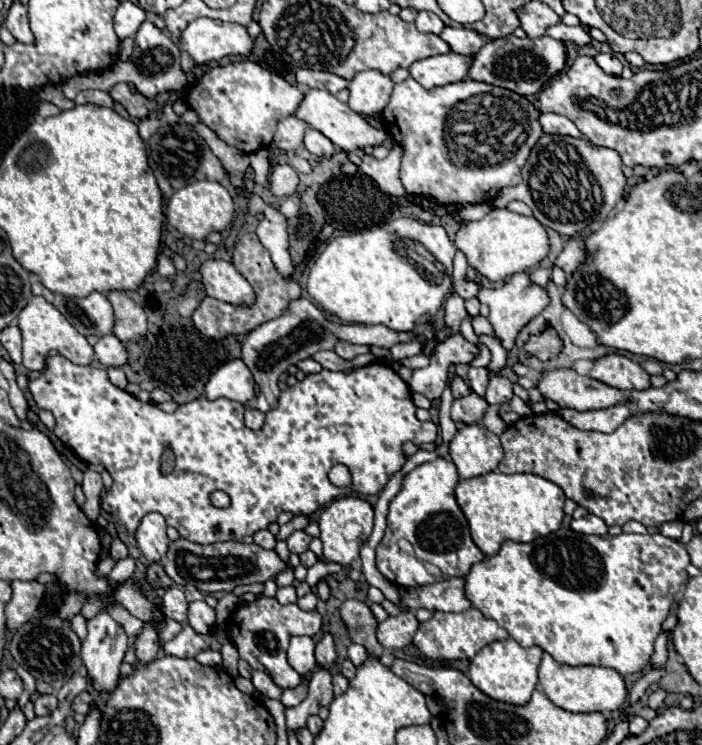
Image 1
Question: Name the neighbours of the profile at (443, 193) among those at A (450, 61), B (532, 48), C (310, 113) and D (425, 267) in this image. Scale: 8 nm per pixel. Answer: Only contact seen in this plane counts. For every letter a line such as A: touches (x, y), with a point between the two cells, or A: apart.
A: touches (438, 85)
B: touches (496, 85)
C: touches (387, 131)
D: apart

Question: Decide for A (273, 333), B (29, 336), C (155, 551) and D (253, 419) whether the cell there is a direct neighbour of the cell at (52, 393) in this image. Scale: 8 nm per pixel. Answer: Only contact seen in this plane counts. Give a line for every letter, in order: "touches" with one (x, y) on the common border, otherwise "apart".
A: touches (276, 403)
B: touches (72, 361)
C: touches (148, 513)
D: touches (249, 427)

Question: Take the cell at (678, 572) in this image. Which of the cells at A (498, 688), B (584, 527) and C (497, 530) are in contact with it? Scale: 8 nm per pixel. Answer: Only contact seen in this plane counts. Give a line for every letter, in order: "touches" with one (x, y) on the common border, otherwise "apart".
A: touches (526, 646)
B: touches (586, 533)
C: touches (522, 541)

